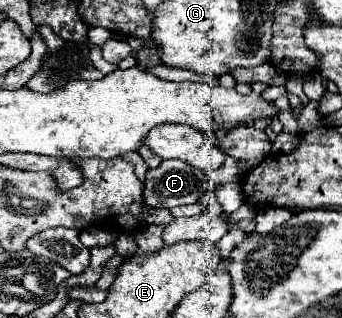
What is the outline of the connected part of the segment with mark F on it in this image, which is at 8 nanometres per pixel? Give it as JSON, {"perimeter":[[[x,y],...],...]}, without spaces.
{"perimeter":[[[163,160],[159,168],[147,170],[143,196],[149,206],[173,208],[181,204],[195,204],[201,194],[213,188],[215,184],[205,172],[181,160]]]}

